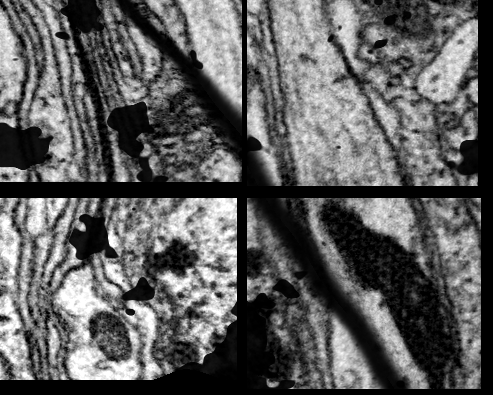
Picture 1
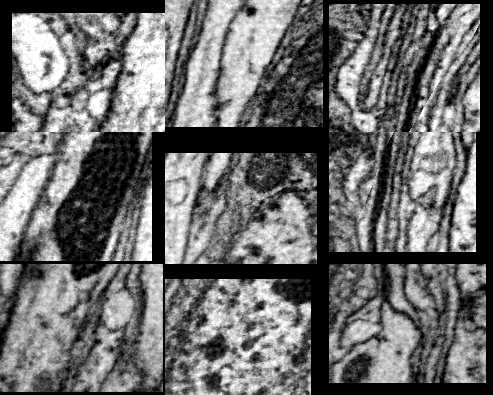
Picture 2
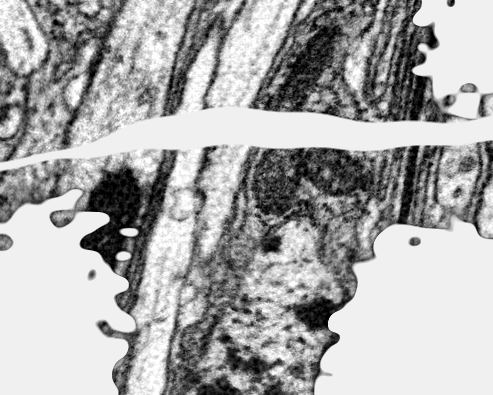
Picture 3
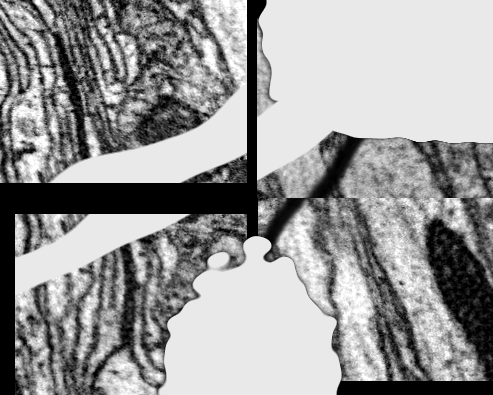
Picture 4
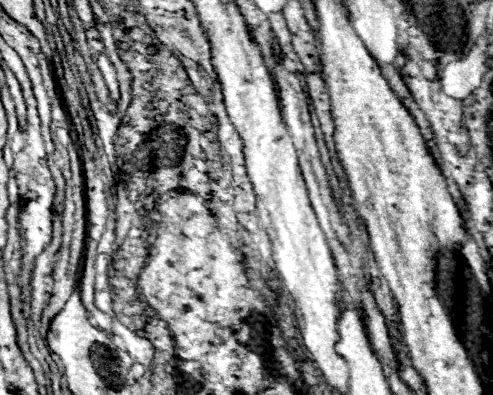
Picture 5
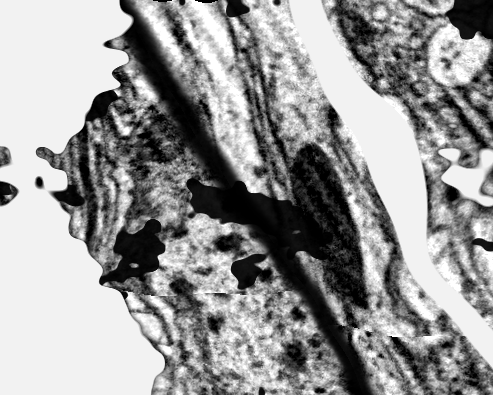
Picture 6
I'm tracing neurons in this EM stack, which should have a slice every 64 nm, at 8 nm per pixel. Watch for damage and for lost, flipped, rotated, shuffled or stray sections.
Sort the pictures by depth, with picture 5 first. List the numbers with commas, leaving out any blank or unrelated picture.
5, 4, 1, 3, 2, 6

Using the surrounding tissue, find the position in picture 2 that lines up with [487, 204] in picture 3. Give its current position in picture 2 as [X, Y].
[462, 203]

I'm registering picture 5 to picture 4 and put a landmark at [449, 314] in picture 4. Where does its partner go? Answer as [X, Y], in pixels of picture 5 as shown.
[443, 318]

